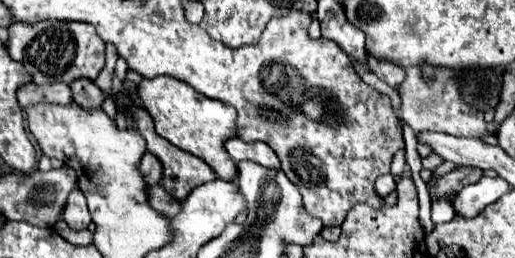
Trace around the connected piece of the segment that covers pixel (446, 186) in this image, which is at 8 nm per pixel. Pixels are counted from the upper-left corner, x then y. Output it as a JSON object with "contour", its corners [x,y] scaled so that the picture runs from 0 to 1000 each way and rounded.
{"contour":[[[885,647],[870,678],[858,678],[835,733],[839,764],[870,771],[874,748],[889,748],[897,725],[924,709],[936,686],[936,655],[917,647]]]}

